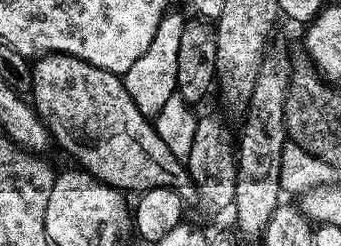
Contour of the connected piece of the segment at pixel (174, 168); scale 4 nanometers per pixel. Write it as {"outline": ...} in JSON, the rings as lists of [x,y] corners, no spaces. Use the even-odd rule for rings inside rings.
{"outline":[[[70,55],[40,56],[32,68],[32,106],[55,143],[77,162],[78,168],[122,193],[156,187],[172,187],[178,193],[194,190],[186,164],[163,145],[146,115],[135,109],[135,101],[118,76]]]}

